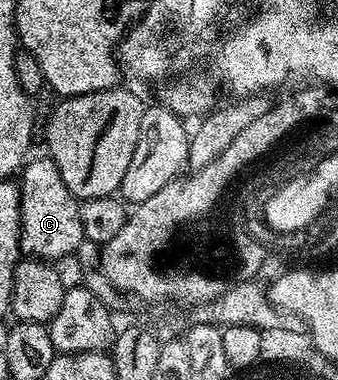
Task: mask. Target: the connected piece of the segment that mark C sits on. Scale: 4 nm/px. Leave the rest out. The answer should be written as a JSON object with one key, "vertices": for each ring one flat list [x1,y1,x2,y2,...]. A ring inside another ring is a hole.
{"vertices":[[48,157,42,159,30,158,24,164,19,175,19,186,21,189,21,249,26,256,46,261,58,261,64,255,72,256,76,252,81,240,85,238,83,227,79,225,78,200,63,185,63,177,59,177,59,169,55,161]]}

